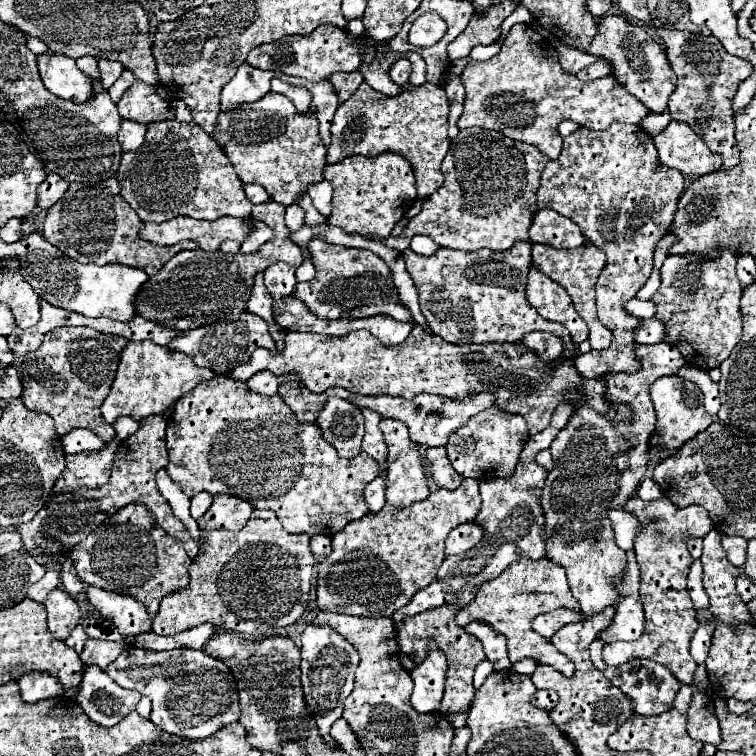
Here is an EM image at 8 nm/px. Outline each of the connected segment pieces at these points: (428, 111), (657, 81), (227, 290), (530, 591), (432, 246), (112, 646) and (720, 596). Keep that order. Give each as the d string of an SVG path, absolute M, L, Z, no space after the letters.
M398 59L390 69L390 79L402 87L400 95L382 95L380 91L362 83L358 91L336 109L332 121L332 145L328 149L326 163L340 161L348 155L398 153L412 165L418 187L418 199L426 199L444 181L440 163L450 147L448 99L446 91L438 85L412 85L410 73L410 61Z
M604 15L598 23L598 33L588 47L590 55L606 57L614 63L614 75L636 99L640 99L650 111L664 111L668 105L668 93L676 85L676 75L672 73L664 49L646 33L642 27L632 25L624 17Z
M268 201L264 205L254 205L252 217L268 223L276 233L274 239L262 245L256 253L250 255L232 255L232 253L208 253L202 249L180 251L176 253L164 269L160 269L154 277L150 277L140 291L136 293L134 307L136 313L144 319L150 319L158 325L164 325L174 331L198 329L200 325L208 325L212 321L224 319L232 313L242 313L248 301L248 293L252 289L252 277L258 271L268 269L278 261L284 261L292 267L302 265L302 251L296 243L288 239L288 227L284 223L284 205Z
M520 559L520 561L512 563L500 577L486 581L482 585L482 589L476 593L476 599L468 607L464 607L456 613L456 623L460 627L464 627L470 621L486 621L498 633L508 637L508 657L512 663L530 657L536 663L552 665L554 669L558 669L560 673L570 677L574 673L572 663L562 653L558 653L544 637L536 635L530 625L536 615L554 611L558 607L578 609L574 597L570 597L568 579L566 579L564 569L556 563L552 563L550 559L536 559L536 561Z
M414 235L414 237L412 237L412 243L410 243L410 249L412 249L414 253L418 253L418 255L432 255L432 253L438 249L438 245L436 245L430 237Z
M88 639L84 645L84 651L80 653L80 659L90 665L96 663L100 669L106 669L108 663L112 663L124 649L124 641L102 641L102 639Z
M712 529L706 537L704 537L704 553L700 557L702 565L704 565L704 589L710 597L710 609L706 613L698 613L698 621L706 621L706 619L714 619L714 621L720 621L720 623L730 623L730 625L736 625L736 623L752 623L752 617L748 613L748 607L746 603L740 601L740 595L736 591L736 579L740 575L740 569L734 567L728 557L726 557L726 551L720 543L722 535Z

